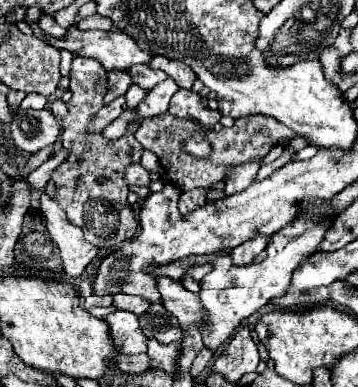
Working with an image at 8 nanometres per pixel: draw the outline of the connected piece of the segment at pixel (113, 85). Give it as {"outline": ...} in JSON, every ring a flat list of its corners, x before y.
{"outline":[[118,71,118,73,108,73,108,91,104,95,104,105,112,103,116,97,122,97,128,87,132,85,132,79,126,71]]}

